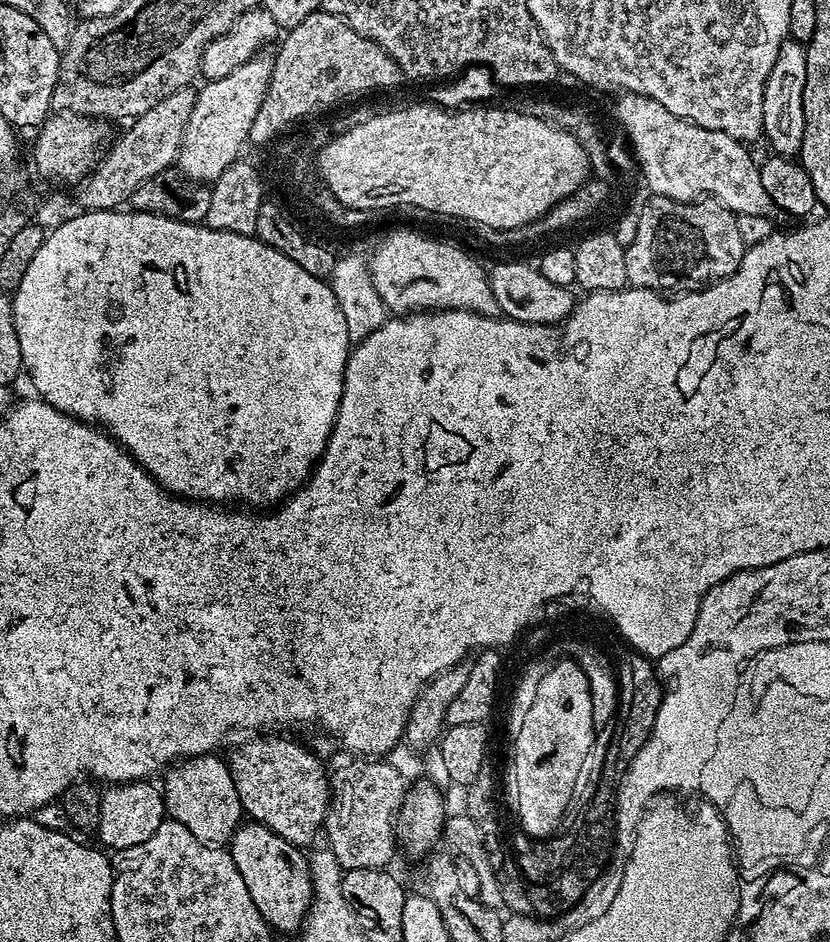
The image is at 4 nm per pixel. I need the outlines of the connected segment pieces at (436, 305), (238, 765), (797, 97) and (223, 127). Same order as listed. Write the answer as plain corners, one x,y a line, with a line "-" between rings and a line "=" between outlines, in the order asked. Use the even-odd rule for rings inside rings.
412,228
392,232
370,256
372,281
392,314
465,308
479,316
496,316
498,307
489,273
464,248
448,240
423,236
=
270,734
267,735
270,736
268,738
254,738
233,750
230,767
234,786
238,790
240,805
253,821
274,830
276,834
286,838
286,842
305,846
304,844
310,843
319,832
321,835
325,827
330,803
330,772
329,769
324,769
323,762
310,749
276,735
280,734
=
785,40
770,78
766,80
766,90
762,98
763,139
768,140
771,151
778,156
796,158
800,155
802,134
806,134
806,114
804,113
804,91
806,90
807,47
799,40
=
261,50
250,62
238,66
238,70
230,70
226,78
207,81
196,93
196,101
190,112
190,120
186,123
182,135
179,171
192,182
215,182
231,164
241,159
240,151
249,143
250,126
254,126
254,118
258,118
258,106
266,98
266,90
270,86
273,53

